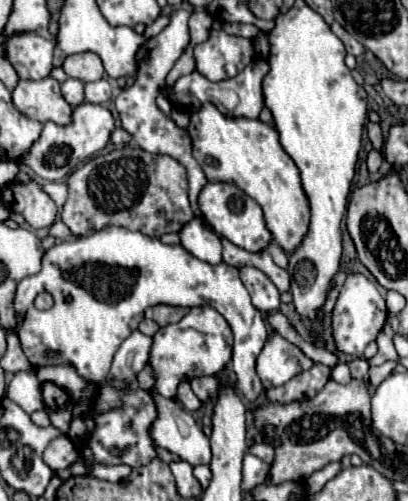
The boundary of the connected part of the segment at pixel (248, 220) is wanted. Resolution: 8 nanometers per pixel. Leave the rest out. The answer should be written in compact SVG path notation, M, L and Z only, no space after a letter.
M207 182L203 190L199 192L199 210L205 218L205 222L223 238L233 242L239 248L245 248L249 252L259 252L271 242L271 232L265 226L263 212L259 204L241 192L235 184L229 182Z

